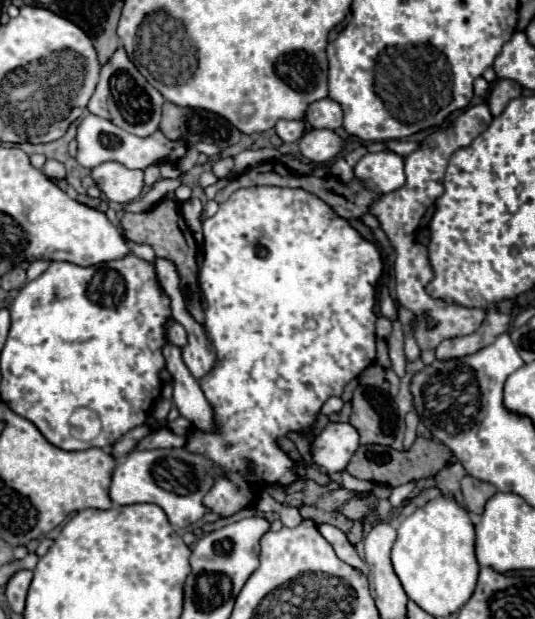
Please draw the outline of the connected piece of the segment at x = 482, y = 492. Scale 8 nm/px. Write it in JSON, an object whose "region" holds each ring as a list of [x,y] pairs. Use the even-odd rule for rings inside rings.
{"region":[[[467,475],[467,477],[461,479],[461,493],[463,493],[465,507],[467,507],[471,513],[481,515],[487,499],[489,499],[491,495],[495,495],[497,489],[495,489],[493,485],[485,485],[483,481],[477,481],[475,477]]]}

